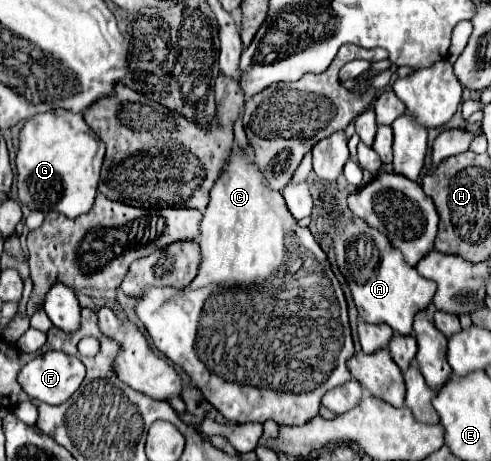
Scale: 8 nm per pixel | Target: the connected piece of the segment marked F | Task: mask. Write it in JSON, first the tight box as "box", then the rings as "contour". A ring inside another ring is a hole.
{"box":[18,352,86,404],"contour":[[[46,352],[22,366],[22,370],[18,372],[18,384],[34,400],[40,400],[46,404],[62,404],[78,390],[78,386],[84,380],[84,374],[86,374],[86,368],[78,356],[68,356],[64,352]]]}

